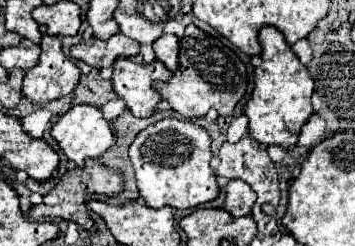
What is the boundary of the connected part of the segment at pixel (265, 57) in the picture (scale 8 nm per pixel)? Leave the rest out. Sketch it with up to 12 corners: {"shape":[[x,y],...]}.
{"shape":[[276,28],[244,106],[260,144],[290,148],[314,80]]}

